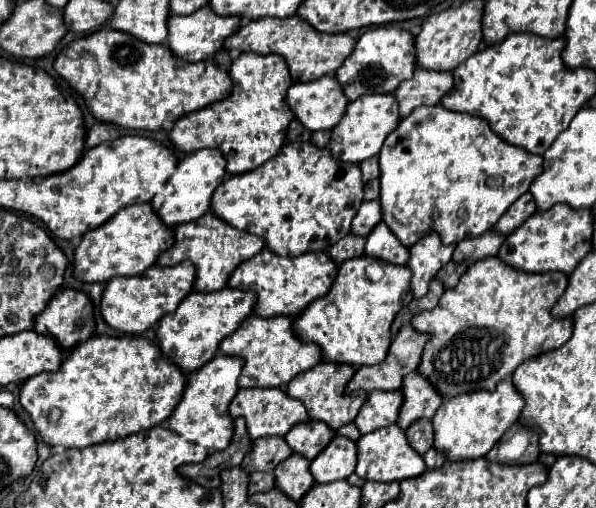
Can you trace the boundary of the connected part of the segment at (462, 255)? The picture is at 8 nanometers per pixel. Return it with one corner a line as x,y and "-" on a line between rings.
487,230
485,234
477,236
473,240
461,240
453,252
453,262
473,264
487,256
495,256
497,250
501,248
503,240
505,240
505,236
499,236
493,230

